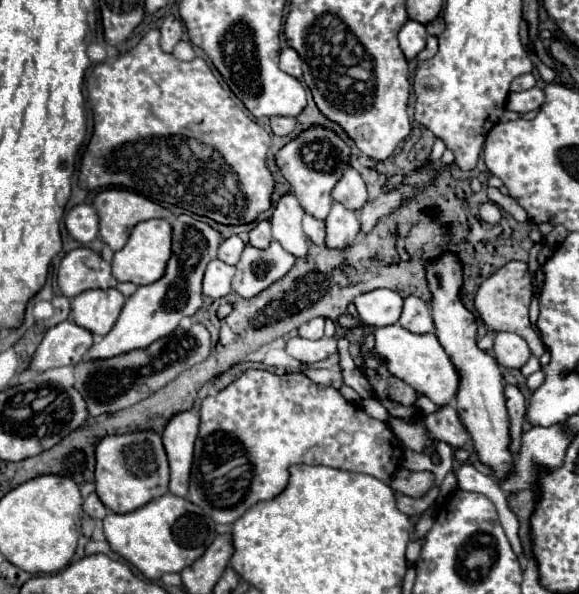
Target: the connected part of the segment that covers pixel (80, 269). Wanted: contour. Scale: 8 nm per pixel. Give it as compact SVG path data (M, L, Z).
M79 247L63 257L57 273L57 285L65 297L73 299L87 289L115 287L117 279L111 275L111 265L103 261L97 251Z

